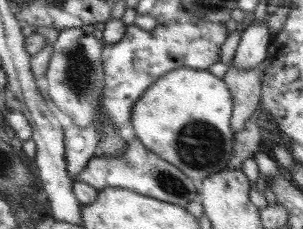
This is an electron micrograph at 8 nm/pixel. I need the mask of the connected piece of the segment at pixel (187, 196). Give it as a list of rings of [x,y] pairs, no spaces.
[[[137,136],[133,142],[127,142],[123,157],[113,159],[96,156],[87,169],[77,177],[77,181],[92,184],[100,192],[111,188],[133,190],[139,194],[150,195],[159,201],[174,203],[183,209],[187,209],[187,205],[198,197],[197,183],[189,176],[183,175],[183,172],[177,170],[173,164],[165,162],[165,159],[147,149]]]

